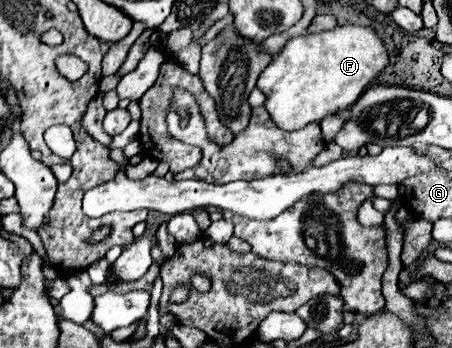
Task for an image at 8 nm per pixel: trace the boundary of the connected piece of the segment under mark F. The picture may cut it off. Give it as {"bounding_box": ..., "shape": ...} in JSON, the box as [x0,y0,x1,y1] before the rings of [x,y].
{"bounding_box":[257,26,387,132],"shape":[[[337,26],[327,32],[291,38],[259,74],[257,88],[267,98],[265,108],[275,126],[285,132],[295,132],[305,124],[319,122],[327,114],[349,108],[387,62],[387,50],[373,28]]]}

